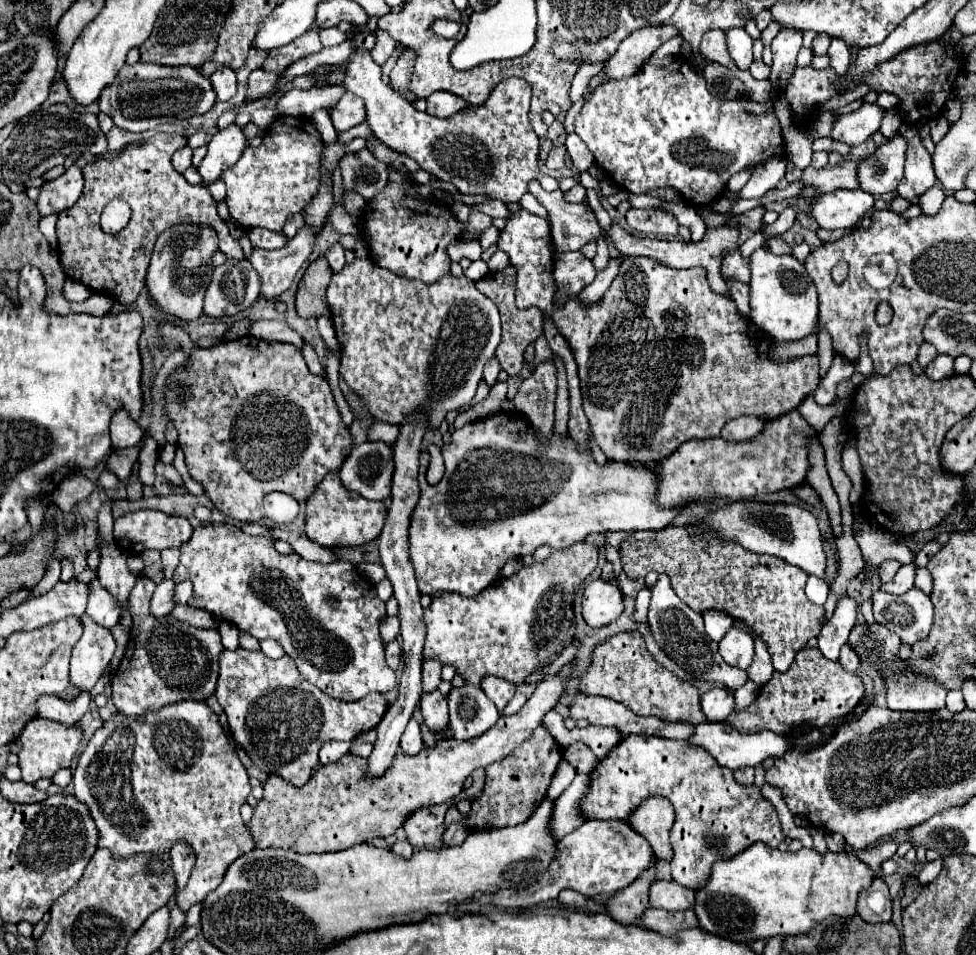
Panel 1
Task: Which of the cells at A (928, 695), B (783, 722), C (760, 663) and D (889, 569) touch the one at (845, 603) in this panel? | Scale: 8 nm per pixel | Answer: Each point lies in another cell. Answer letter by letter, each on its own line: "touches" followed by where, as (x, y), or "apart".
A: touches (848, 633)
B: touches (824, 655)
C: apart
D: apart

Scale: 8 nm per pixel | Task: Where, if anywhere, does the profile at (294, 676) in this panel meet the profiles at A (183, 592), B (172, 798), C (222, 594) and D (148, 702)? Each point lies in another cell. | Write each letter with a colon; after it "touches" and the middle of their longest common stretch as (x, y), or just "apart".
A: apart
B: touches (230, 735)
C: touches (321, 690)
D: touches (219, 670)

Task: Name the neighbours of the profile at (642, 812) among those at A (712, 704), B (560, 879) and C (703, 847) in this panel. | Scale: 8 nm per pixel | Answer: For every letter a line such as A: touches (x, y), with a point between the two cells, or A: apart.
A: apart
B: touches (642, 836)
C: touches (673, 820)

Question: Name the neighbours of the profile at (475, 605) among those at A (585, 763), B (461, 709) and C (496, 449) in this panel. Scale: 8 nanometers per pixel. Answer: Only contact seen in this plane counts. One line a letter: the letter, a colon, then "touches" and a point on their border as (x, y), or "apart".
A: apart
B: touches (472, 685)
C: touches (463, 594)

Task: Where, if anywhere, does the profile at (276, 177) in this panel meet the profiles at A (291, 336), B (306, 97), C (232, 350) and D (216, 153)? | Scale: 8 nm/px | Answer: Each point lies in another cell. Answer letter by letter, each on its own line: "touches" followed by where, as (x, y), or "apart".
A: apart
B: touches (295, 116)
C: apart
D: touches (235, 162)

